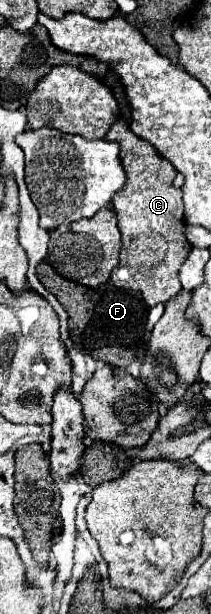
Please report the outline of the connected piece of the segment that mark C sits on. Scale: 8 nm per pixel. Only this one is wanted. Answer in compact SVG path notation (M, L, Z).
M123 119L113 123L105 139L121 145L121 161L127 171L127 185L113 197L113 209L119 217L123 247L121 261L113 269L111 279L119 289L143 293L145 303L153 307L157 303L165 303L183 289L179 281L179 269L193 249L183 233L182 191L173 187L177 171L173 169L171 161L161 157L157 149L149 145L149 141L137 137Z

